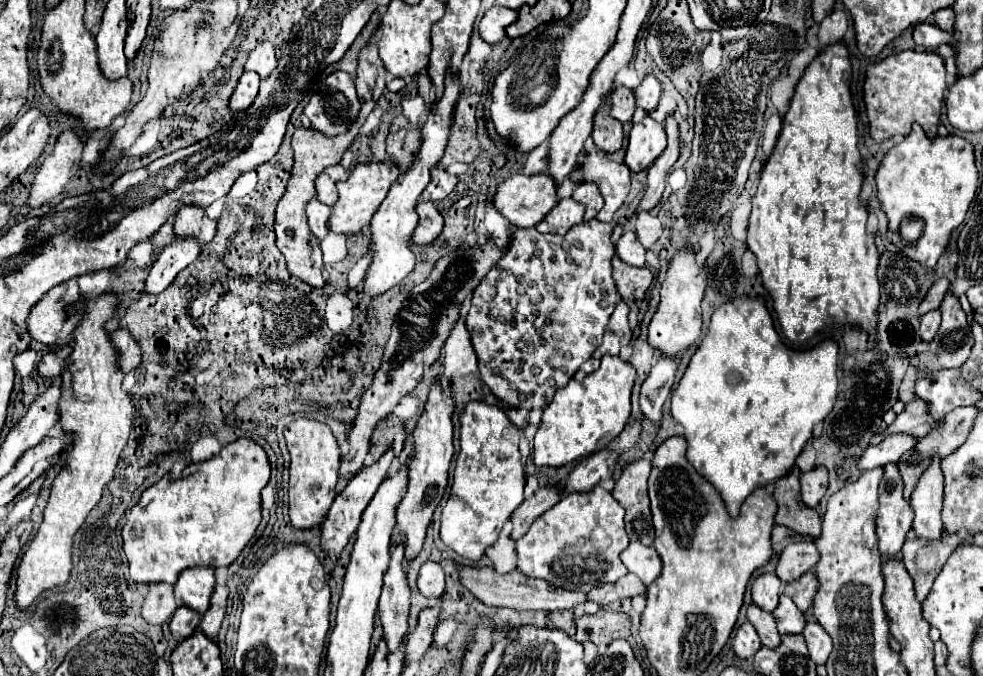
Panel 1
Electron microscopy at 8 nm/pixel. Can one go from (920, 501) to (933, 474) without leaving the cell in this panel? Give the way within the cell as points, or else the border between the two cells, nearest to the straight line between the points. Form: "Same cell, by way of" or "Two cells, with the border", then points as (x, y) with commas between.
Same cell, by way of (925, 488)

